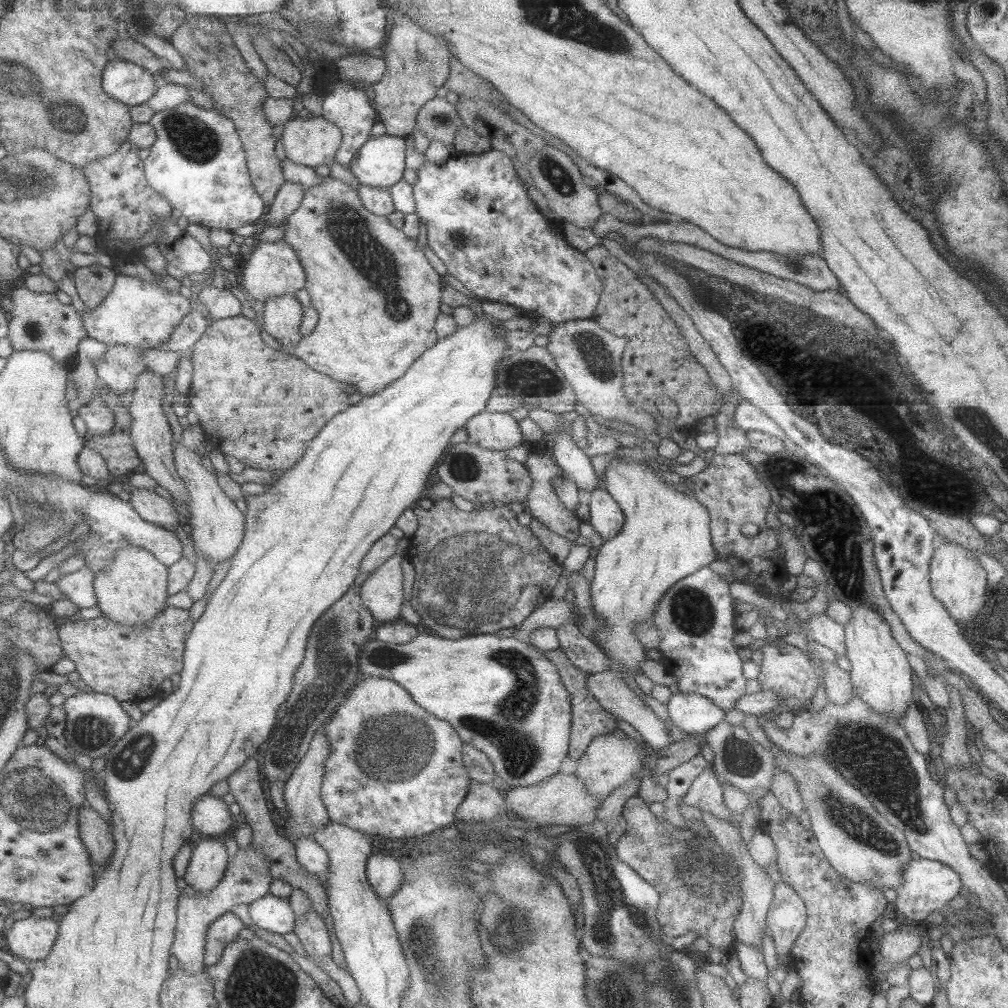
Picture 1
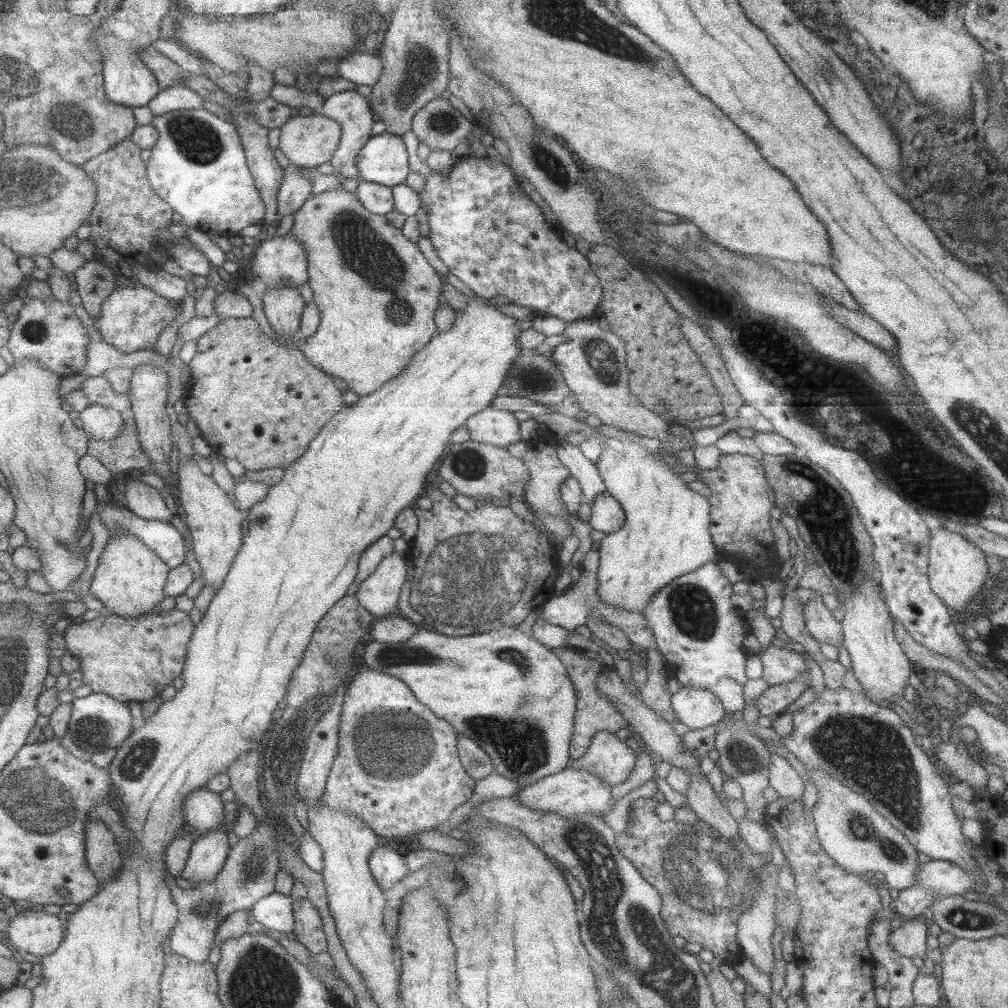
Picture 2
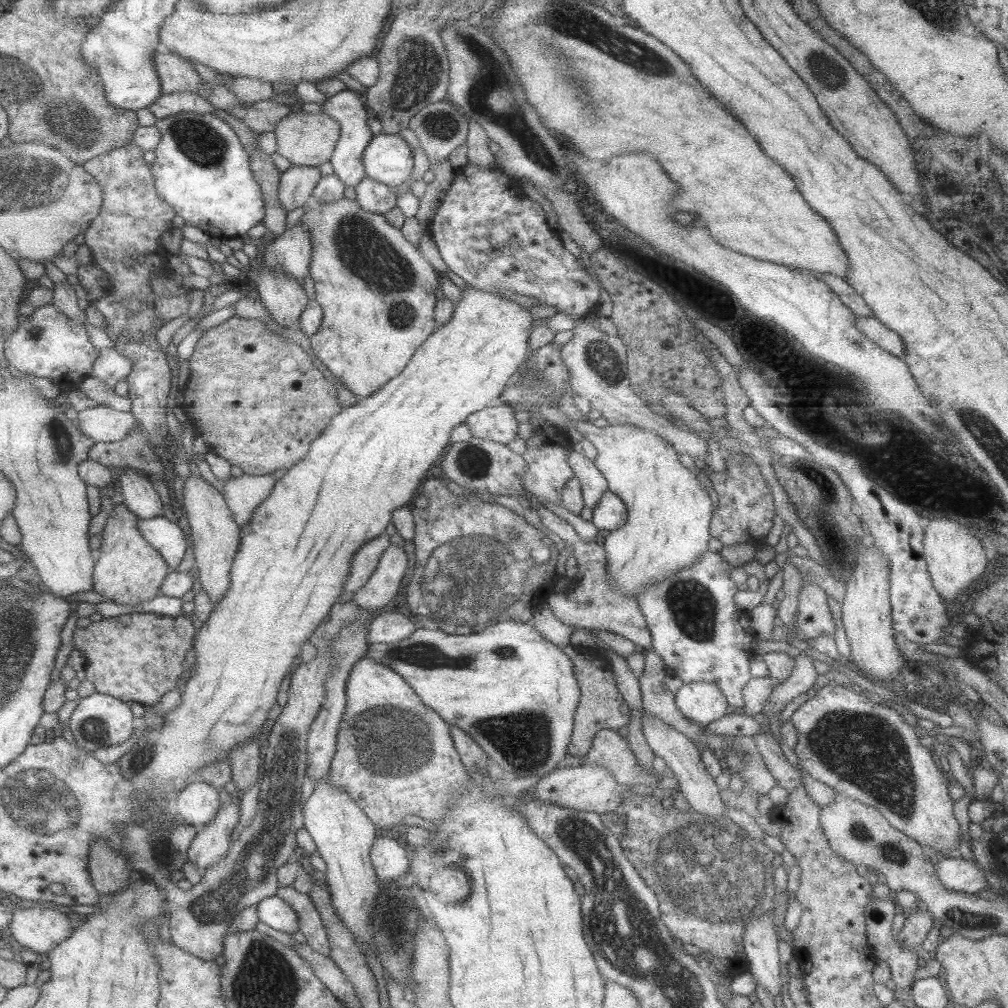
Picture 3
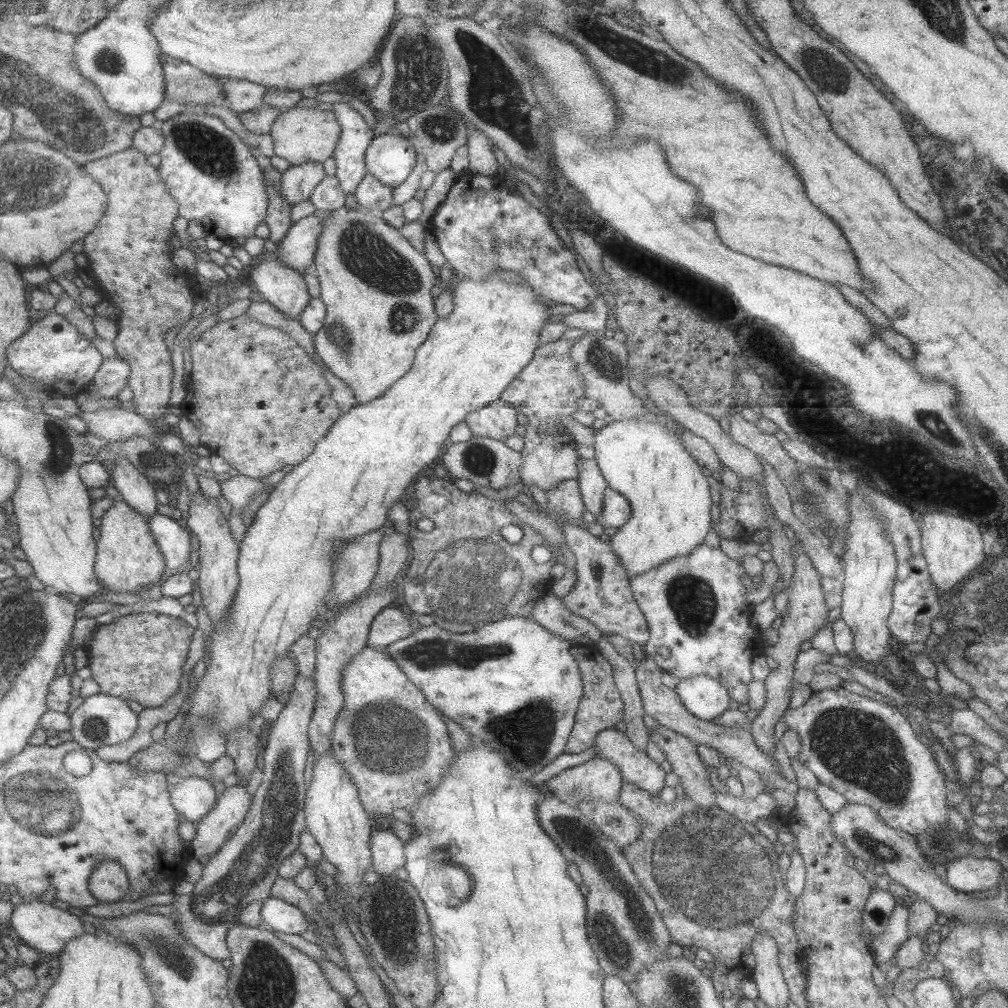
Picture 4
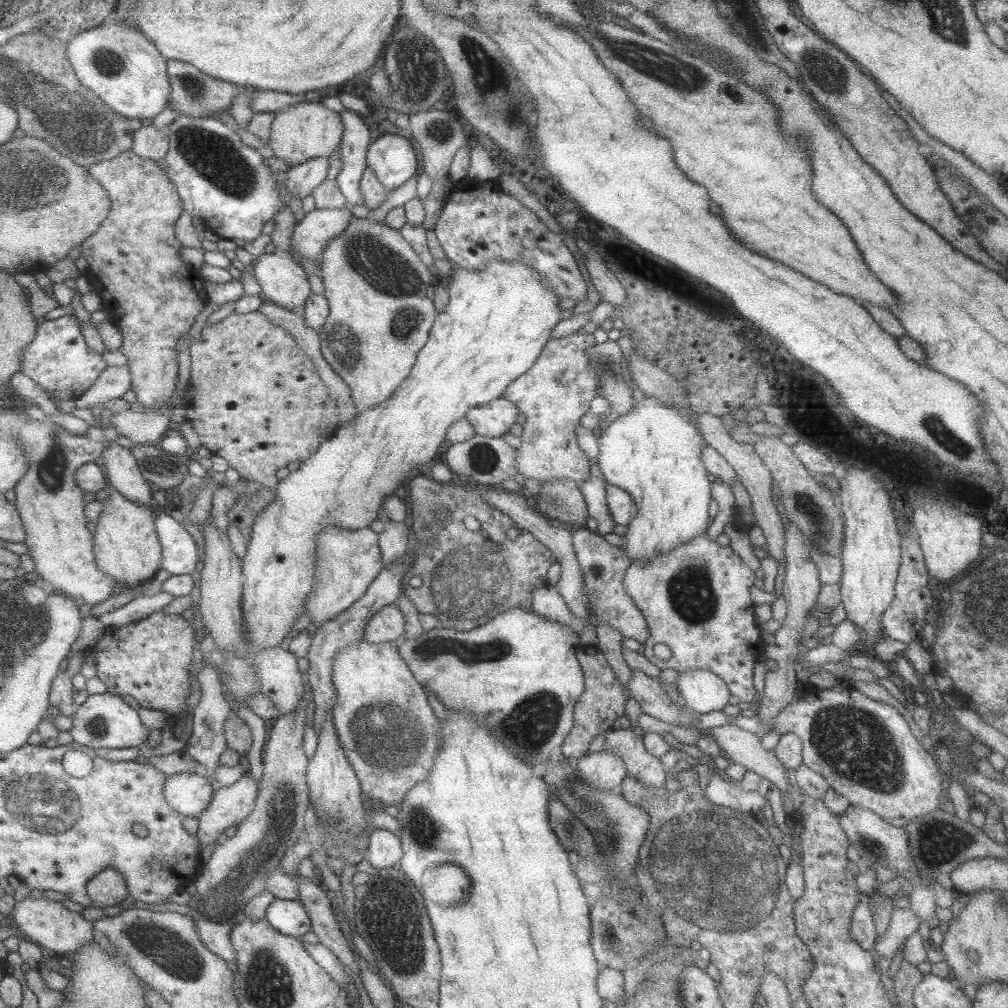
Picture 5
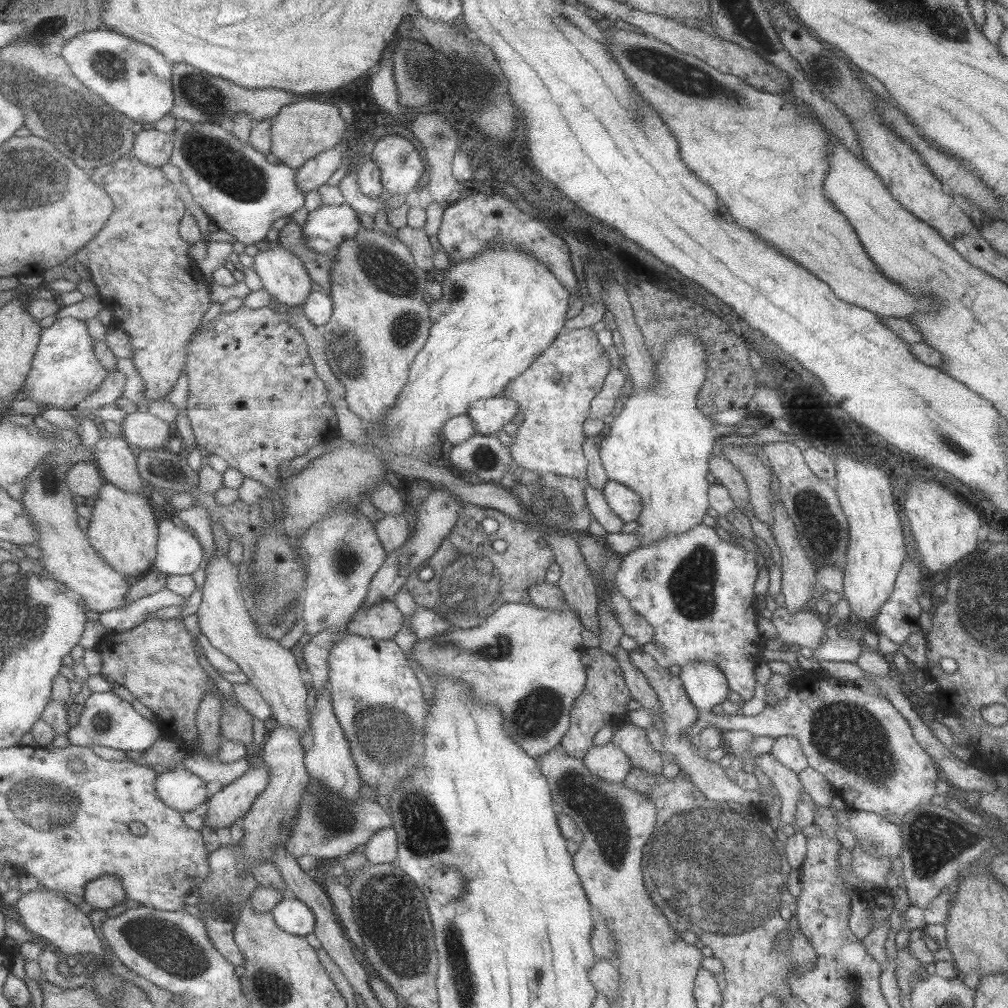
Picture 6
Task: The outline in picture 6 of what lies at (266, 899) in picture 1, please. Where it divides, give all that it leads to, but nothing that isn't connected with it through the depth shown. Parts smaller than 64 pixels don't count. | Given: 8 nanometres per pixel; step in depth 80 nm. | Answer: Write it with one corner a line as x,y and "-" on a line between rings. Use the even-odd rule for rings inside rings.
294,895
281,900
271,911
277,924
289,934
305,936
316,929
316,918
313,911

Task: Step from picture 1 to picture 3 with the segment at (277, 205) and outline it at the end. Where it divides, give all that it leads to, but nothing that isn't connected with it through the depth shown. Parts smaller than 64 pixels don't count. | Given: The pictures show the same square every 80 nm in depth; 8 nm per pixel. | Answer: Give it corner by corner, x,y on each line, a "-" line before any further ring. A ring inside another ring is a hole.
291,165
282,173
280,199
285,210
290,213
305,205
314,196
322,176
317,166

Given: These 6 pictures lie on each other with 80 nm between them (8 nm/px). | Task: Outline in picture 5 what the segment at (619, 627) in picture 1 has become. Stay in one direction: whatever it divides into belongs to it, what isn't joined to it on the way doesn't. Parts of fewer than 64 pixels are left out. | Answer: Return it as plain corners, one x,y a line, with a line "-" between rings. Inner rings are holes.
684,392
684,402
680,410
673,410
672,406
665,406
655,398
643,397
637,401
633,410
603,425
597,437
598,455
596,465
606,484
623,489
637,507
637,514
627,524
627,532
623,534
621,551
630,561
641,559
651,561
657,555
663,555
677,547
691,541
697,534
705,533
709,525
708,512
709,478
704,464
700,460
700,448
707,445
701,438
700,432
694,425
697,413
692,412
688,397

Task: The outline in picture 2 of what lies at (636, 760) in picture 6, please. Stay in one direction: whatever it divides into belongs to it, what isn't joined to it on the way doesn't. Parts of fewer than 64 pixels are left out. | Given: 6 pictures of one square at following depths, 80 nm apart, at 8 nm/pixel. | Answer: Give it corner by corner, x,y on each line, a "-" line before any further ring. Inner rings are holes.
601,730
591,739
587,750
576,759
569,757
567,767
594,774
600,782
615,786
633,770
636,750
631,742
621,742
614,733

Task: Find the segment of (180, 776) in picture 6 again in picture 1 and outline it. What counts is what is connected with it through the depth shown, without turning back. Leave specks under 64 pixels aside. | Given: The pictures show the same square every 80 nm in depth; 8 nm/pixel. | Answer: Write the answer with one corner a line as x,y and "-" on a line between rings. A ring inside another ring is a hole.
210,793
196,802
193,825
197,831
219,838
221,834
227,834
229,830
235,828
235,820
229,812
229,805

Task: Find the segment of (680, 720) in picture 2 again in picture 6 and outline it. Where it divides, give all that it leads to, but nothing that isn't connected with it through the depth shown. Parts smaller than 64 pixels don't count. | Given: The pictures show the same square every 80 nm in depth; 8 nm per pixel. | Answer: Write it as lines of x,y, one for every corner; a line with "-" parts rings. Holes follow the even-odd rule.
685,665
678,674
685,694
697,710
711,710
727,698
728,684
724,674
711,665

